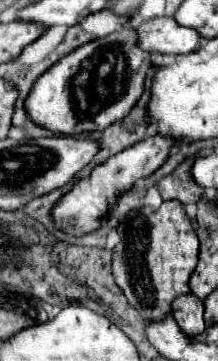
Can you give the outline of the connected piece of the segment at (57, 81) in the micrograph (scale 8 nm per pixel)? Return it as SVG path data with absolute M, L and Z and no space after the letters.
M126 23L120 31L100 37L92 43L86 43L74 49L70 55L62 57L56 65L52 65L34 83L30 95L24 101L24 109L36 125L58 135L78 135L78 133L92 133L98 129L106 129L114 121L120 121L122 117L126 117L132 105L140 99L142 89L144 89L144 77L150 67L148 57L150 53L144 53L142 49L136 47L136 31L132 29L130 23Z

